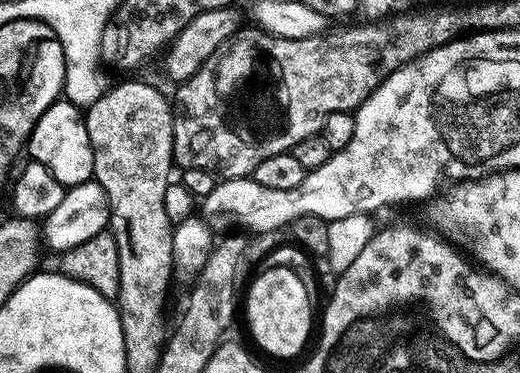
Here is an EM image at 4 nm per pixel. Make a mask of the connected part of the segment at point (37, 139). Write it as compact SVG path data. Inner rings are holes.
M57 100L42 112L38 124L34 124L26 147L27 157L42 164L65 188L93 181L94 148L90 148L90 136L86 132L81 107L67 100Z

